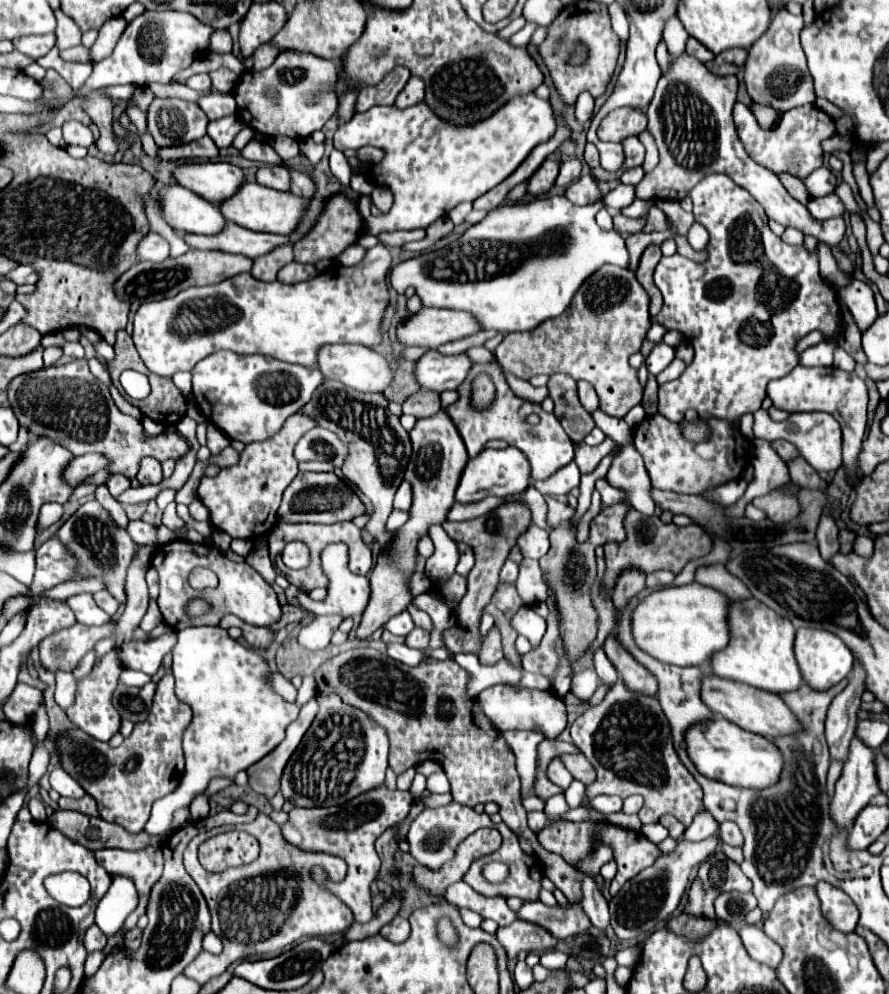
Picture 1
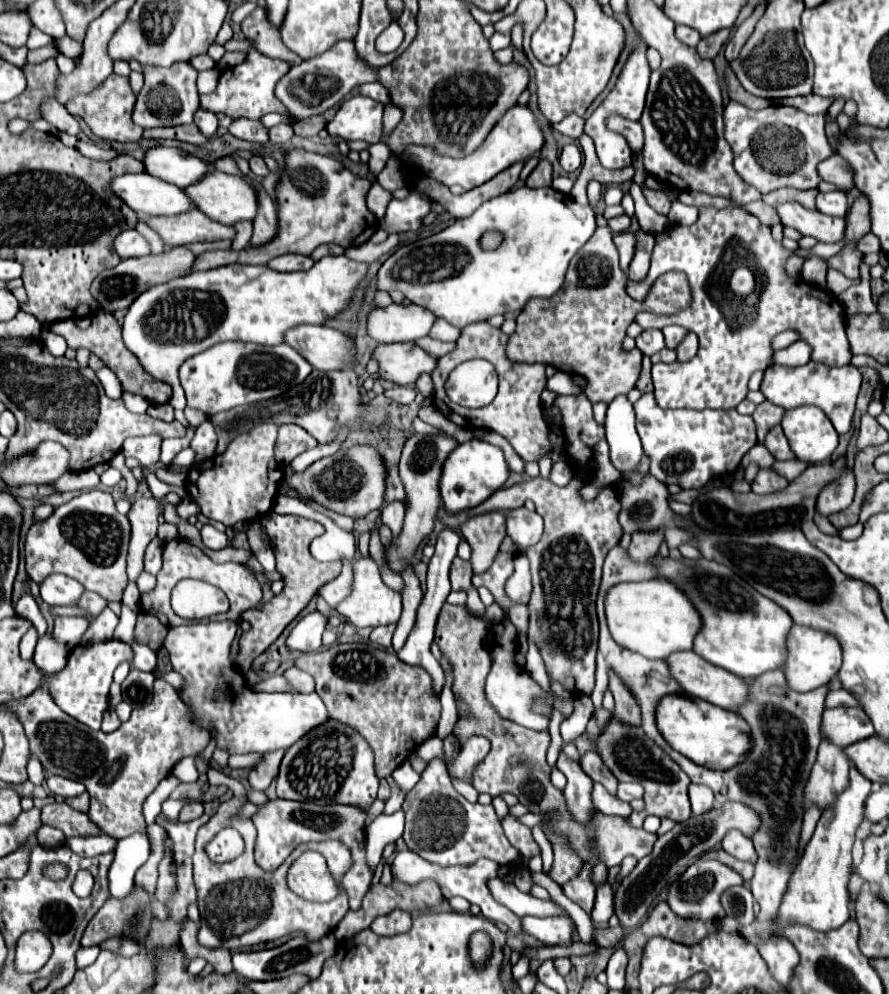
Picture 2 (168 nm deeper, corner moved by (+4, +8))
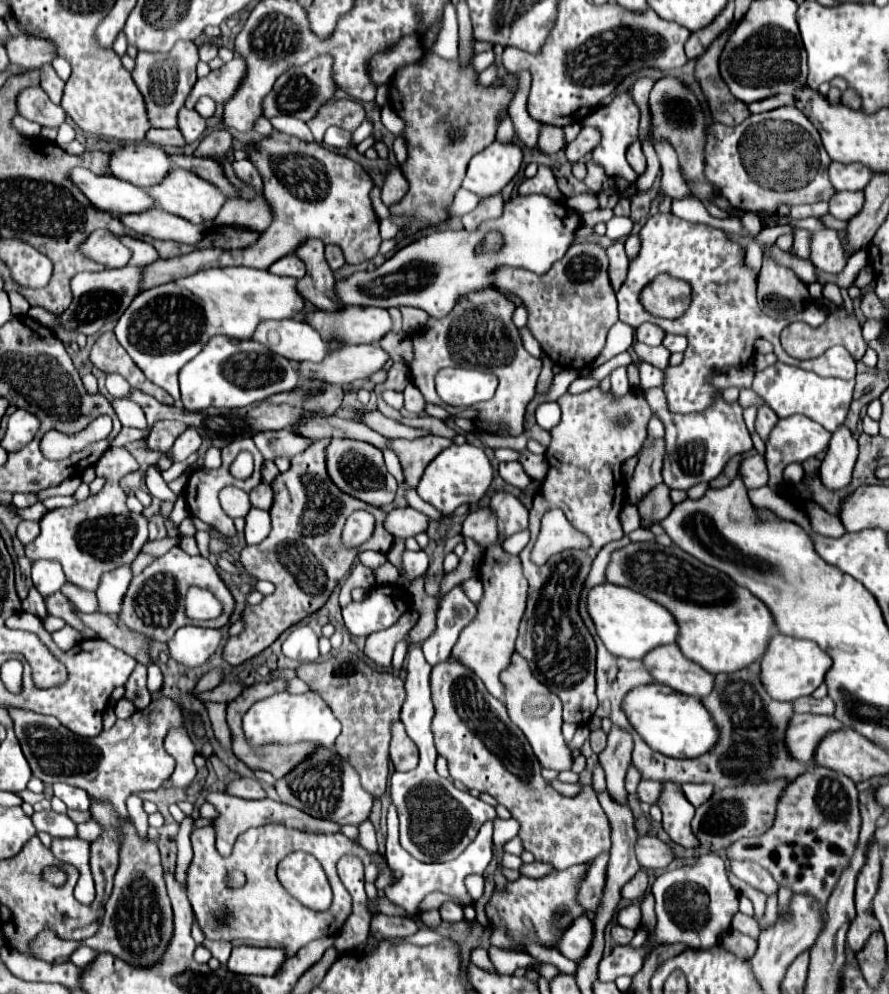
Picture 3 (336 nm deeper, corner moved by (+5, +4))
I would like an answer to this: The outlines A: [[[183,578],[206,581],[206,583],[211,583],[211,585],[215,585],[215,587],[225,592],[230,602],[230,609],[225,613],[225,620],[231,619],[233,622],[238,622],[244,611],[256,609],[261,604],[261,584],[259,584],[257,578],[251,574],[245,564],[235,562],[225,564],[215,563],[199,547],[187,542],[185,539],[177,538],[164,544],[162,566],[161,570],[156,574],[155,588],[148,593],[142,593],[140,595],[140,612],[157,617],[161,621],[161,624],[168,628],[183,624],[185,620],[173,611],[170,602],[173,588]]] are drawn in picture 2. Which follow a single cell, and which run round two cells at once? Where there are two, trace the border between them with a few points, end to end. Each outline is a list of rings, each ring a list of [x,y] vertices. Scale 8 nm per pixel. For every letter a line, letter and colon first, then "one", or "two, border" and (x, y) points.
A: one

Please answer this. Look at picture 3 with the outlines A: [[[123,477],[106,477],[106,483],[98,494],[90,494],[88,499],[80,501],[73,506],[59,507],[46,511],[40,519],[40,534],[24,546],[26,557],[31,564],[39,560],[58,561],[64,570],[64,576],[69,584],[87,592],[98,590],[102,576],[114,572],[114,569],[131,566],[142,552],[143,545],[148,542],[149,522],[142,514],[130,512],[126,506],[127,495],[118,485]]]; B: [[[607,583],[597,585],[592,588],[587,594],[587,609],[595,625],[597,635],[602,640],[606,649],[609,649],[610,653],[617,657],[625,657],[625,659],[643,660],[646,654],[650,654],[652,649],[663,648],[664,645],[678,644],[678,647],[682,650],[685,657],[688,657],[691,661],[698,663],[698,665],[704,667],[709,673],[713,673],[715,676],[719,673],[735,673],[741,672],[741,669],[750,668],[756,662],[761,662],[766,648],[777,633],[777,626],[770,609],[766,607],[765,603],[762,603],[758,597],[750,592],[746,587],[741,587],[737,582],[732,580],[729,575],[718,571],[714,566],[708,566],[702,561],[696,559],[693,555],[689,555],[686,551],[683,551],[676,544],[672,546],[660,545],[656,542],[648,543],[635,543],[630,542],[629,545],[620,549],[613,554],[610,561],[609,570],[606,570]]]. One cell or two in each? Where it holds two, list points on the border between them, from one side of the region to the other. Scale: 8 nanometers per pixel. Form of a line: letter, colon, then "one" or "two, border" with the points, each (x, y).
A: one
B: two, border (607, 582), (633, 588), (663, 604), (677, 622), (676, 642)

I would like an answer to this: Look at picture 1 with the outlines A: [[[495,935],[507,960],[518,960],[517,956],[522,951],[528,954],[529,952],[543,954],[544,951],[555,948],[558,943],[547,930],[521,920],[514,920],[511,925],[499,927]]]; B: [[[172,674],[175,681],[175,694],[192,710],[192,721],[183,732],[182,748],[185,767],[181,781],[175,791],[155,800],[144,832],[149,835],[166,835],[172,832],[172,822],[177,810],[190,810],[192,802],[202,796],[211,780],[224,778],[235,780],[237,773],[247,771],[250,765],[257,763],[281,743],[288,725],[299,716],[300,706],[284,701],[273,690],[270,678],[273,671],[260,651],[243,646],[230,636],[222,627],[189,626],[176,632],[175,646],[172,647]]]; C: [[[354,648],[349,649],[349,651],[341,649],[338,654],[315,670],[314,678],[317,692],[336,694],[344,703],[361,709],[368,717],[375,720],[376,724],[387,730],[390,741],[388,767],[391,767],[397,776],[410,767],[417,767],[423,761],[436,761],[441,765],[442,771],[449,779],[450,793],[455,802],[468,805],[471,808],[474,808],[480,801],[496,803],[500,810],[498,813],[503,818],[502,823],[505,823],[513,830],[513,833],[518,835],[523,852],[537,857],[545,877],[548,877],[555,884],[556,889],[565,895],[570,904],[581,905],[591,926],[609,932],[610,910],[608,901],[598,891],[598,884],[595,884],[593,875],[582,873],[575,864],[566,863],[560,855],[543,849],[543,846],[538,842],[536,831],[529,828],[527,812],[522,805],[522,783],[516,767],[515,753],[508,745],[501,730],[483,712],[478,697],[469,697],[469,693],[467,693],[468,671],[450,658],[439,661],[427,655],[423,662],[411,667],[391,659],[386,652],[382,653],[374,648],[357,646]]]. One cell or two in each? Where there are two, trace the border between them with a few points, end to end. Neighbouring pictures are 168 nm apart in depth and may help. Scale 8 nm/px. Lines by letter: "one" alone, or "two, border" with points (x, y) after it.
A: one
B: one
C: two, border (586, 874), (582, 881), (580, 904)

